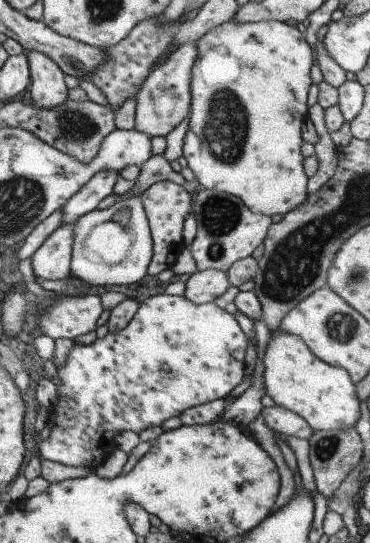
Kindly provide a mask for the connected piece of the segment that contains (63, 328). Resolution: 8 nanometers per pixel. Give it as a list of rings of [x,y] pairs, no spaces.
[[[68,293],[59,295],[59,299],[51,304],[47,313],[37,317],[37,332],[48,335],[54,340],[87,335],[97,329],[97,321],[104,309],[97,295],[75,297]]]

